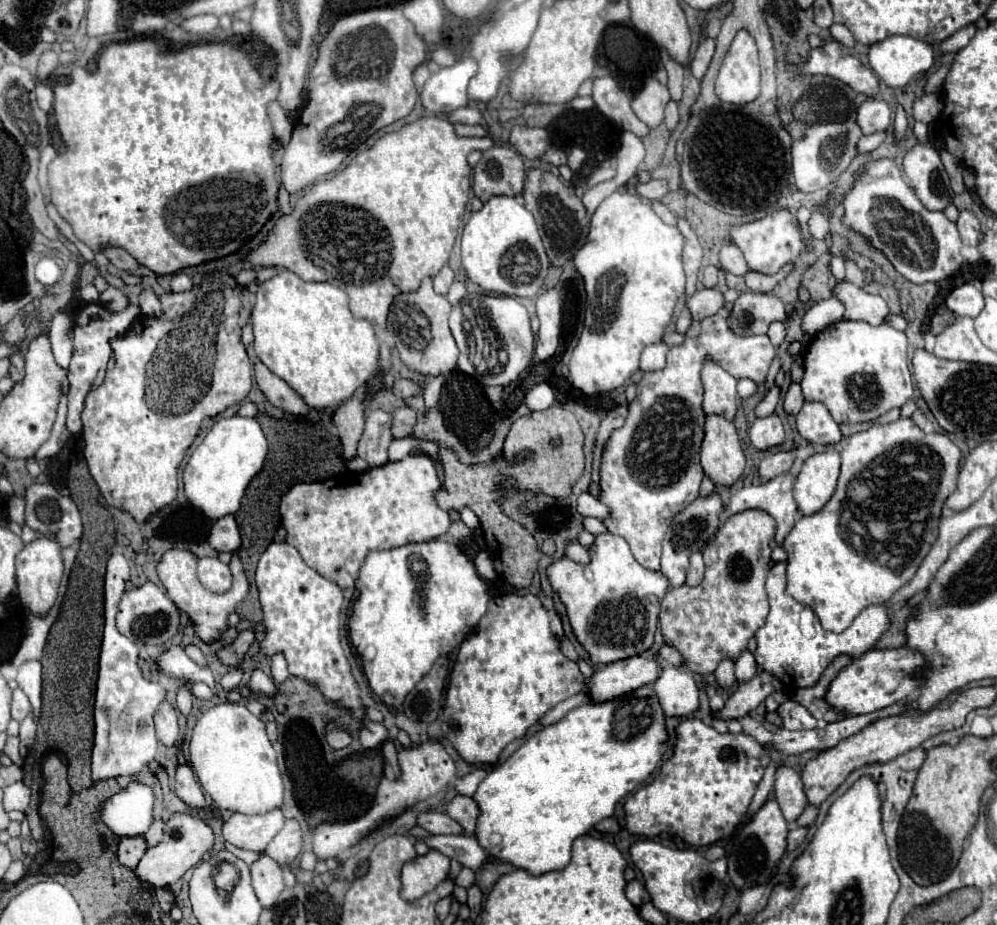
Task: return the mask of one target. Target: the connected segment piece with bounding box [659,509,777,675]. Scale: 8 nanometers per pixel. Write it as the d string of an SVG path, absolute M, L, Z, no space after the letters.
M749 509L731 515L703 549L705 577L693 589L669 589L661 601L663 639L685 657L687 671L713 673L721 659L737 659L769 613L765 579L777 523L767 511Z

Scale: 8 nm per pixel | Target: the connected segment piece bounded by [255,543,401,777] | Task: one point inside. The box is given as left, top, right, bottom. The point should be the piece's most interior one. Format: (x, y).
(301, 609)

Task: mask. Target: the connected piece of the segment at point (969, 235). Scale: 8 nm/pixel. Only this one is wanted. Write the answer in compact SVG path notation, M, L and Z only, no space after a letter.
M961 211L957 219L957 229L965 245L977 245L981 239L981 225L979 219L971 211Z

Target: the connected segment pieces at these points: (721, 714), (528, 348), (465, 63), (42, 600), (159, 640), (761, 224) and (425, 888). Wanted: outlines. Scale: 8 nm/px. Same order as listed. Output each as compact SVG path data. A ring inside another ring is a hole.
M765 671L757 673L751 681L737 685L737 691L731 693L731 697L725 701L725 707L721 711L713 713L713 719L723 719L723 721L739 719L739 717L751 713L753 709L757 709L757 705L761 701L765 701L765 697L777 689L781 689L781 683L777 677L773 677Z
M483 295L481 301L483 301L485 307L491 311L491 319L495 319L495 327L497 327L497 331L499 331L499 335L501 335L501 339L503 339L503 347L505 347L509 359L507 359L507 363L505 363L505 367L503 367L503 371L501 371L499 375L477 375L477 373L471 373L471 363L467 361L467 353L463 353L461 359L459 359L459 363L457 363L457 369L461 369L461 371L467 373L467 375L479 377L479 381L483 381L485 385L501 385L501 387L505 387L505 385L513 383L513 381L529 367L529 363L531 363L531 359L533 359L535 335L533 335L531 325L529 325L529 313L527 313L527 309L525 309L517 299L513 299L513 297Z
M469 55L461 57L455 65L439 69L425 83L421 103L431 113L451 113L469 105L469 79L477 75L477 61Z
M39 537L33 543L25 545L17 555L17 585L19 585L19 601L25 609L29 609L35 617L45 617L55 605L59 583L63 577L63 559L61 547L51 537Z
M145 583L137 589L125 591L125 595L121 597L119 613L117 613L117 629L121 631L121 635L133 639L133 643L163 645L167 639L171 639L177 633L177 627L179 627L177 607L161 587L153 583Z
M777 209L777 211L773 211L771 215L767 215L759 221L729 227L729 235L731 235L731 241L743 251L749 267L757 273L767 273L767 275L773 275L785 263L795 261L799 257L801 249L803 249L797 219L789 209Z
M429 849L425 855L417 855L401 867L401 897L405 901L417 901L433 891L449 875L449 857Z

